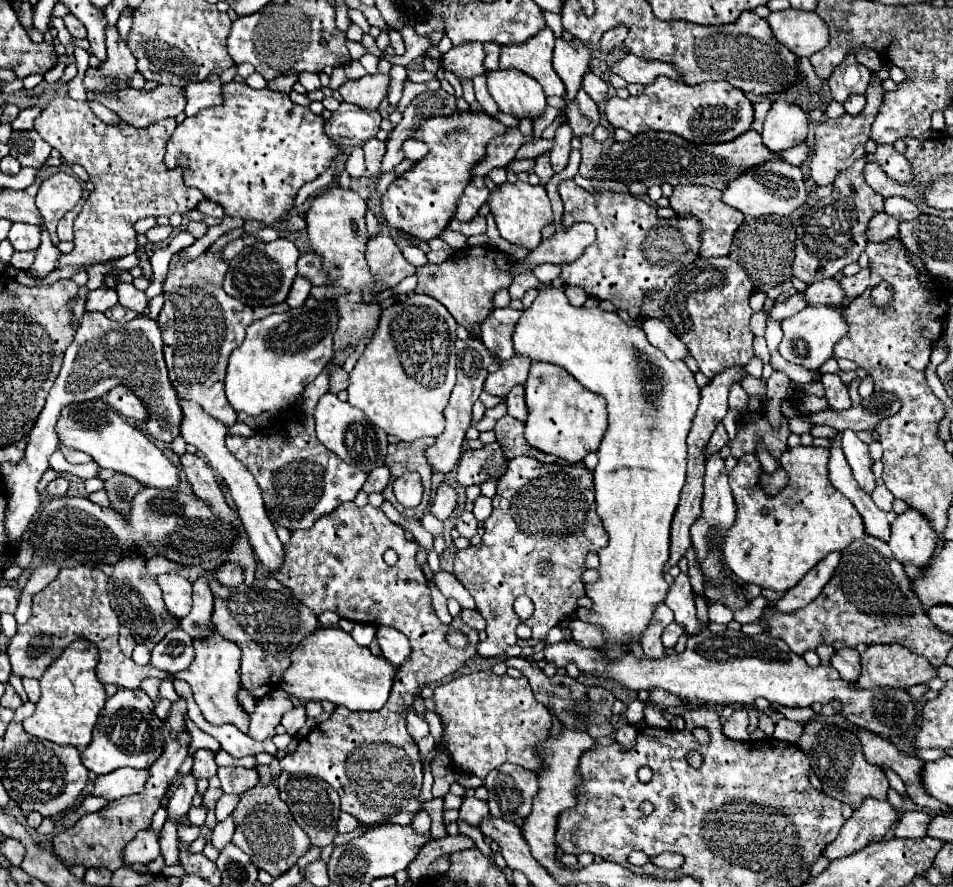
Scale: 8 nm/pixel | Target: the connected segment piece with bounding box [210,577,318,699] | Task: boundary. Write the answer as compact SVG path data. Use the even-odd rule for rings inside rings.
M218 579L210 581L214 593L212 623L216 631L226 639L234 641L242 649L242 687L256 699L278 687L282 673L290 665L290 653L298 647L306 635L318 627L316 613L302 605L296 597L284 595L282 591L270 591L256 585L226 587Z

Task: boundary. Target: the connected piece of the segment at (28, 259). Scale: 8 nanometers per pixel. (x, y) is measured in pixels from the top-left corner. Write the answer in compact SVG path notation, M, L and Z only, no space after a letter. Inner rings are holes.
M34 251L14 253L14 255L12 255L10 265L12 265L12 267L16 267L16 269L24 269L24 271L28 271L28 269L30 269L30 265L32 265L32 261L34 261Z

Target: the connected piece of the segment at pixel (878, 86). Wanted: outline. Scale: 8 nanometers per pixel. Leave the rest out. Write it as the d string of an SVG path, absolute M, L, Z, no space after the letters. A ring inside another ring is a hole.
M872 79L870 81L870 87L868 87L868 105L866 109L852 117L852 115L842 115L838 119L826 119L824 123L818 123L814 133L816 133L816 141L814 141L814 155L810 159L810 177L816 181L816 185L832 185L836 175L840 171L844 171L846 167L850 167L854 163L854 159L866 155L866 141L870 139L870 127L874 123L874 117L878 113L878 107L882 103L882 95L884 95L884 89L882 89L882 83Z

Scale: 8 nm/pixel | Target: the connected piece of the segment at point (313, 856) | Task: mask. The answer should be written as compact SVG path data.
M312 846L299 860L297 865L302 871L304 868L313 861L320 859L321 849L317 846Z

